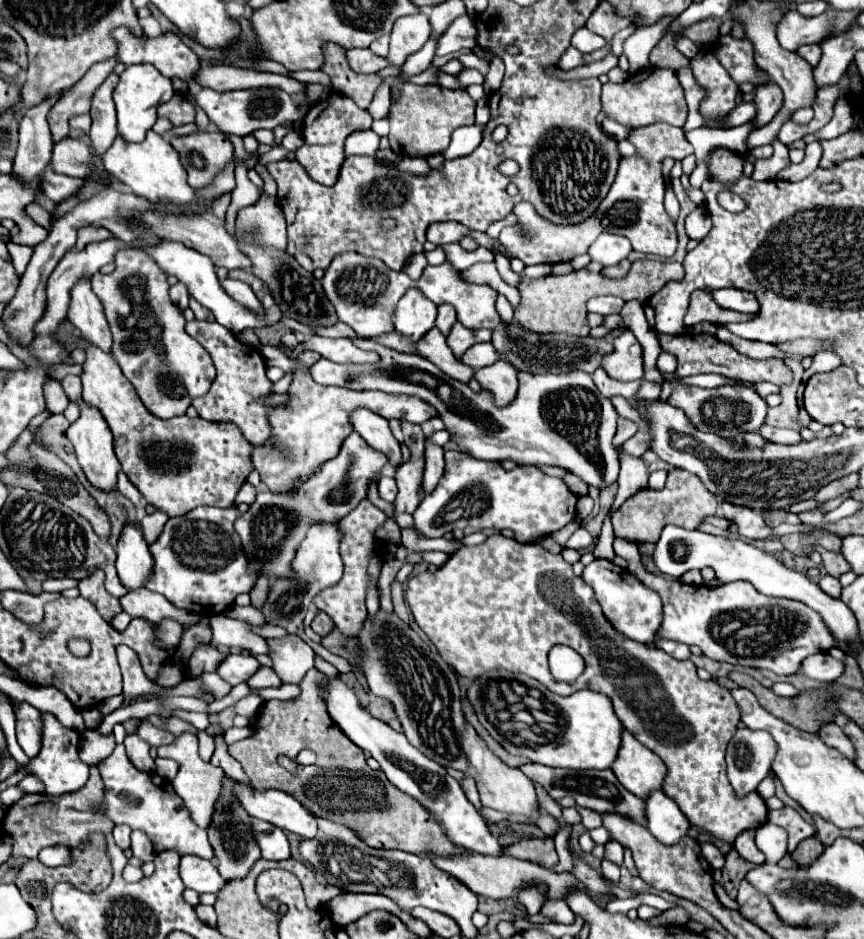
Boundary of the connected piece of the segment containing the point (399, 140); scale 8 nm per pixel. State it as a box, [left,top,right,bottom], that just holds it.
[390,83,476,157]

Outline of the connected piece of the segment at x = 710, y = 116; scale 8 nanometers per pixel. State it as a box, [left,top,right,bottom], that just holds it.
[690,51,738,121]

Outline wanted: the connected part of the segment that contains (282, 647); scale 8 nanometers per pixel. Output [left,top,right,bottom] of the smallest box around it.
[266,635,316,683]

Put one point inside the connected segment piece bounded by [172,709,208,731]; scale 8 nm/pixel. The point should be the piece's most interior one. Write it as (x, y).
(200, 720)

